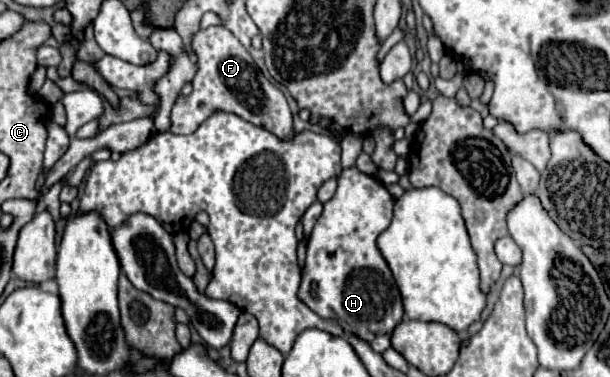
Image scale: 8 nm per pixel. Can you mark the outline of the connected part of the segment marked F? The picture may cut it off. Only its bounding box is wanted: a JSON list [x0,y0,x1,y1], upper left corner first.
[170,27,294,139]

